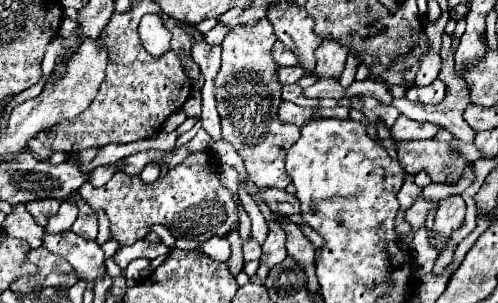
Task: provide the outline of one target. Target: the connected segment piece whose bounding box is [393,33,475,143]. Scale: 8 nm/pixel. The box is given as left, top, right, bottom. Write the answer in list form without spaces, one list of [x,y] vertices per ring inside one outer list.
[[[443,33],[441,59],[441,72],[438,78],[447,85],[447,95],[445,95],[445,99],[443,99],[439,105],[417,105],[417,103],[407,101],[405,97],[403,97],[403,99],[393,99],[393,105],[399,109],[401,115],[405,115],[405,117],[409,117],[409,119],[435,123],[435,125],[445,127],[447,131],[451,131],[455,137],[459,137],[459,139],[463,139],[463,141],[467,141],[467,143],[473,143],[475,131],[473,131],[473,129],[467,125],[467,121],[463,119],[463,111],[465,111],[465,107],[469,105],[469,87],[467,87],[467,83],[465,83],[463,79],[459,79],[459,77],[455,75],[455,69],[453,69],[453,53],[451,53],[451,35],[447,35],[447,33]]]

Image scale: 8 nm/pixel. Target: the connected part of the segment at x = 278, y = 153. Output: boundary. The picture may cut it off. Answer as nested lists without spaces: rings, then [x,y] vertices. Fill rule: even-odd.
[[[267,17],[255,25],[235,25],[225,35],[221,71],[215,77],[215,99],[223,125],[223,139],[229,141],[241,155],[249,179],[257,187],[285,189],[291,177],[285,171],[285,155],[299,139],[297,125],[285,125],[277,121],[277,105],[281,101],[281,85],[277,83],[277,63],[271,57],[275,43],[273,25]]]

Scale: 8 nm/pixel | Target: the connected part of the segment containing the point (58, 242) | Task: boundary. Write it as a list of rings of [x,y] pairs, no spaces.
[[[67,231],[67,233],[45,233],[43,235],[43,245],[69,261],[69,265],[75,269],[77,275],[87,279],[89,283],[95,283],[95,279],[103,279],[105,275],[105,253],[97,245],[97,241],[77,237],[77,233]]]

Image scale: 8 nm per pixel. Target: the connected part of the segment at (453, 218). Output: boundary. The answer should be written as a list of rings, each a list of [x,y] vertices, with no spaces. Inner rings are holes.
[[[451,195],[439,201],[439,209],[435,213],[435,237],[431,239],[431,245],[435,245],[437,249],[443,245],[445,239],[451,237],[451,233],[455,229],[461,227],[465,217],[465,201],[461,195]]]

